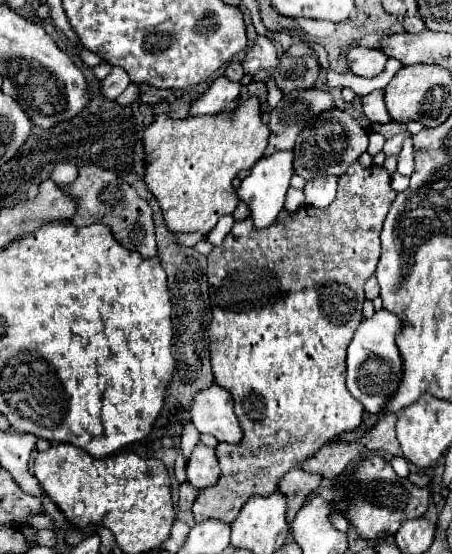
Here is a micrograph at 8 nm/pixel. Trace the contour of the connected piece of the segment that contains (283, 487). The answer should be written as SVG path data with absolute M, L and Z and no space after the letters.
M300 469L288 471L278 481L278 491L282 491L282 495L288 497L288 511L286 511L286 521L288 523L294 519L294 513L300 509L300 505L304 505L306 497L316 491L320 481L322 479L318 479L318 475L308 475Z

